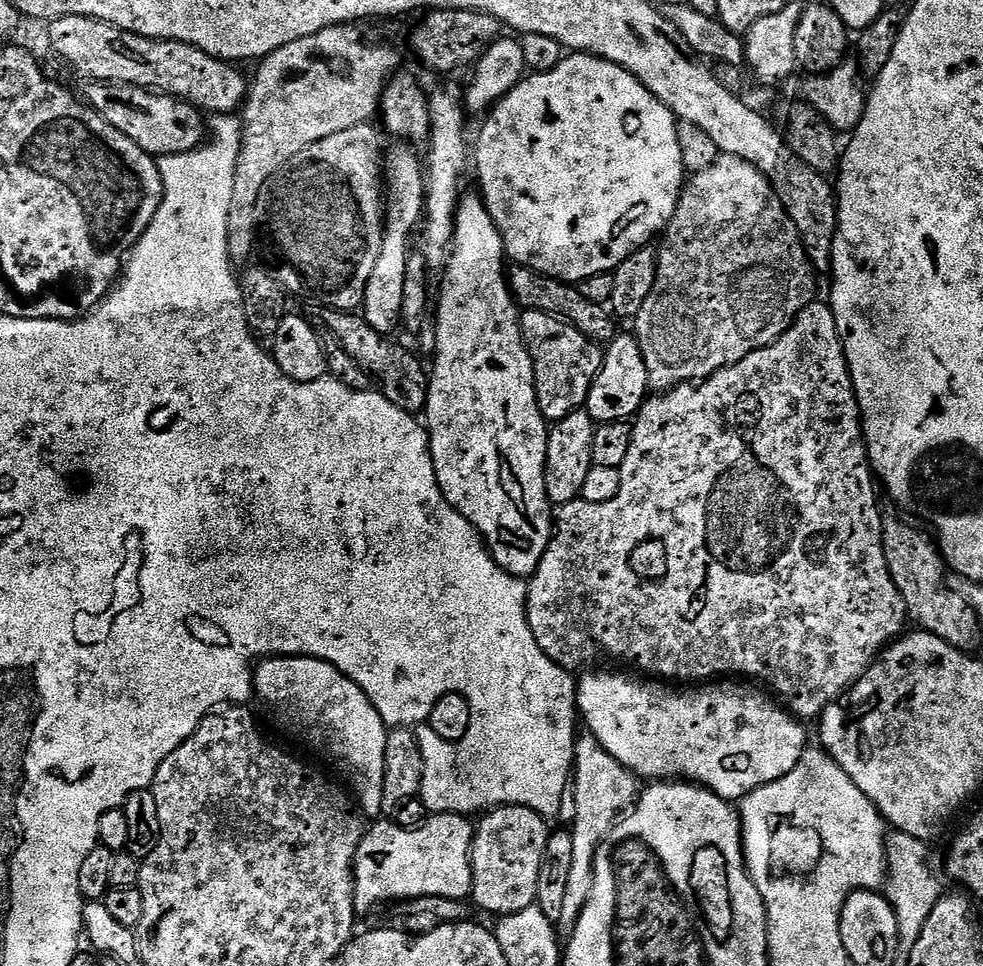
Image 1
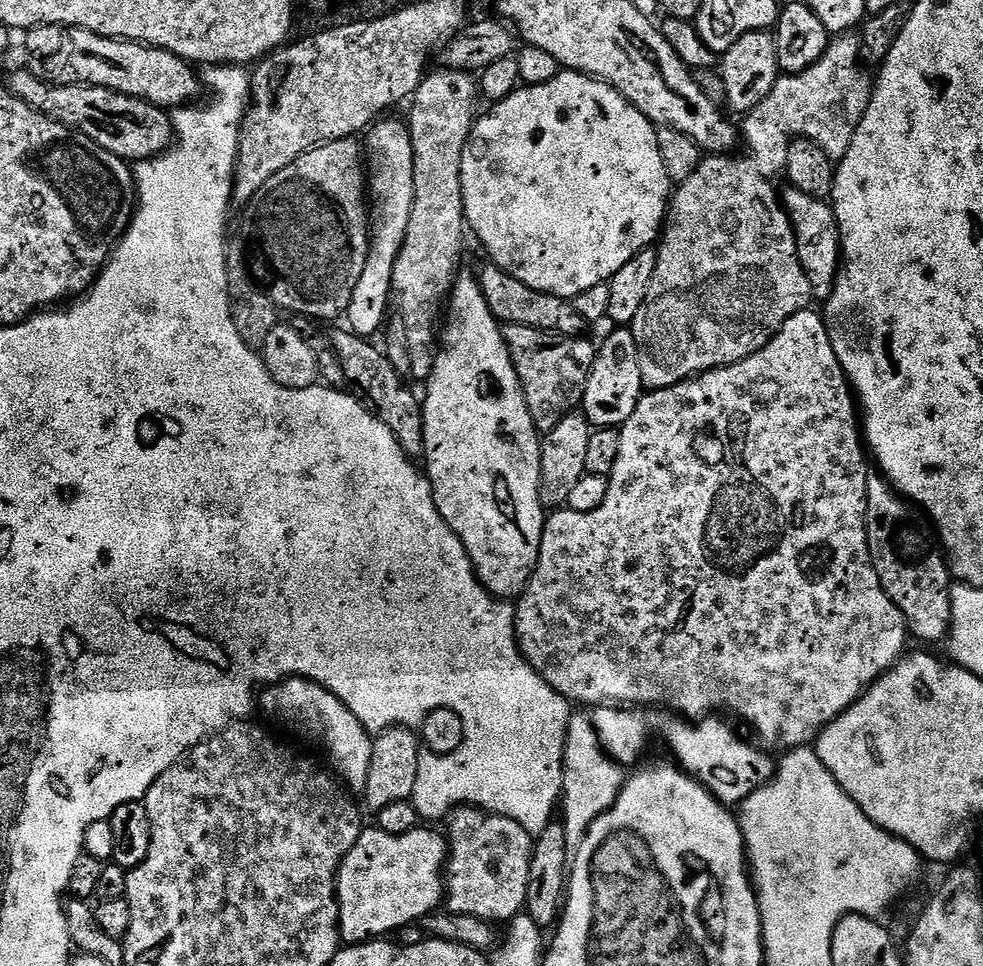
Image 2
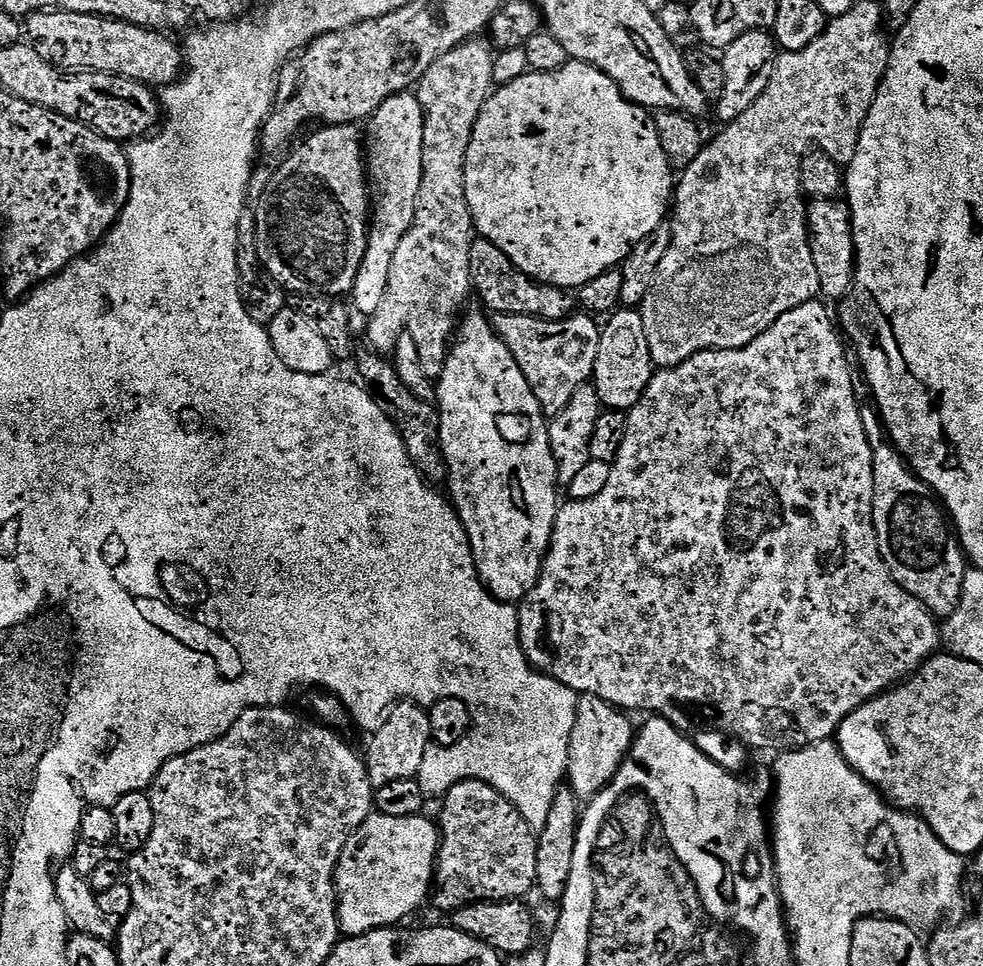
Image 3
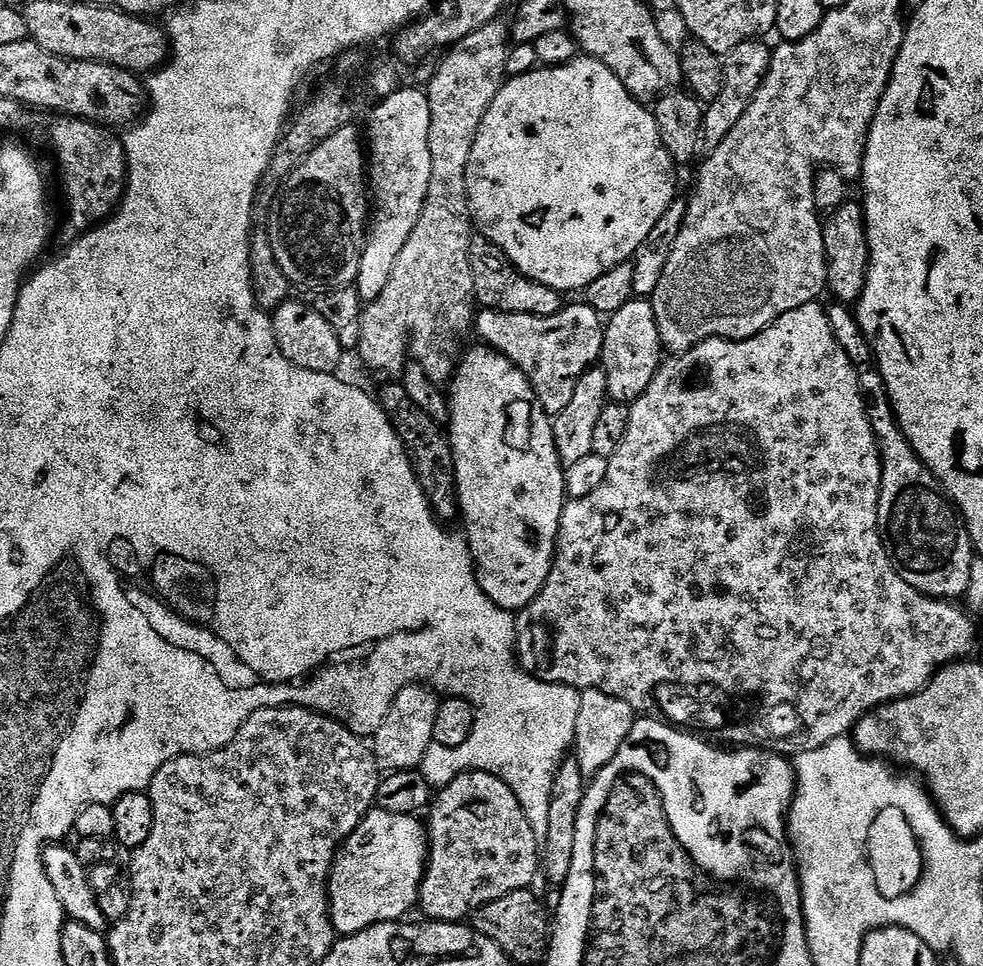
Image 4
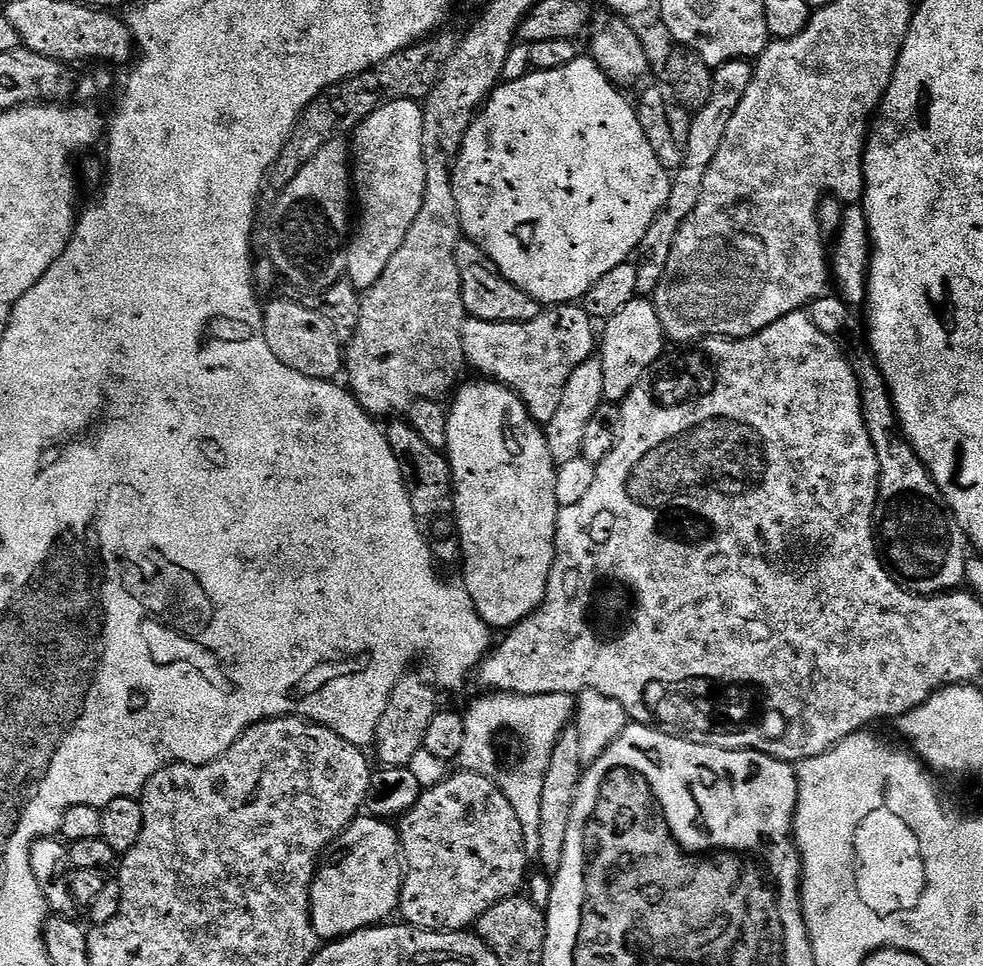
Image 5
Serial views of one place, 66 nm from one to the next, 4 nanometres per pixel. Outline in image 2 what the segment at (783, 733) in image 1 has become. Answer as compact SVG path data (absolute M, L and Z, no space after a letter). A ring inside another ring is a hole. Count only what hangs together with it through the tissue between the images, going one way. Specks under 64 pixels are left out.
M600 706L597 712L591 713L600 740L613 759L619 761L622 766L629 766L648 748L648 743L652 740L655 732L661 732L664 740L668 743L668 748L673 752L675 763L680 765L686 772L693 774L717 800L725 805L739 805L751 792L757 792L763 788L774 776L774 760L767 756L760 748L755 748L752 744L747 744L736 732L719 732L712 718L700 718L693 723L691 719L680 714L665 714L660 710L645 710L640 706Z

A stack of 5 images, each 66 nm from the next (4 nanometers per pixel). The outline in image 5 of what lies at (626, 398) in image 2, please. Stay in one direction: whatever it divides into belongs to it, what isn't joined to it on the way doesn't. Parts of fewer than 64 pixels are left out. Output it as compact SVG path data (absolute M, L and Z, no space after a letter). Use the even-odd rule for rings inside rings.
M637 298L618 310L618 314L611 316L603 328L602 339L598 344L598 358L602 362L604 399L608 402L622 402L659 362L666 345L664 327L655 303L648 298Z

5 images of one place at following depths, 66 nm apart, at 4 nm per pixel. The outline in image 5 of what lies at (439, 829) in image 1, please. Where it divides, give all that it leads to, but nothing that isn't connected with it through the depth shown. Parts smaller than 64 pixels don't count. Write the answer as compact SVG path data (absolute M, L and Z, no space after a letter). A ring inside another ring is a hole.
M357 816L319 861L312 883L312 925L321 941L331 942L352 932L360 932L363 928L379 926L391 917L388 916L391 912L395 913L399 909L406 864L402 859L400 833L388 824L391 823L379 816Z

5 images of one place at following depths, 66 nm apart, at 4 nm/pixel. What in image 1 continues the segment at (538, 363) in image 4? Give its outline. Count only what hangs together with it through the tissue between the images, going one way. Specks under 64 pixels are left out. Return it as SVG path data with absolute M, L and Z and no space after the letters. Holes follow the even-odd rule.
M525 311L520 318L520 335L523 336L524 344L528 347L528 353L532 359L536 383L536 405L540 407L540 415L545 421L555 422L566 418L571 412L581 411L588 403L588 391L592 385L592 379L596 377L596 372L600 369L601 349L585 338L576 328L544 312Z

